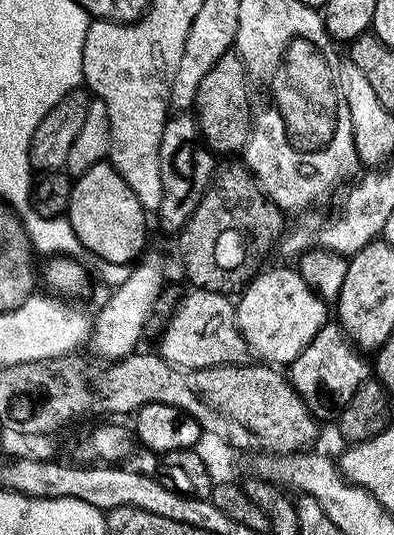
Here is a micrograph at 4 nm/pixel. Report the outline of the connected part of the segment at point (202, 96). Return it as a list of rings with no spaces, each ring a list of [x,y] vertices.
[[[229,52],[221,56],[206,72],[198,85],[194,117],[200,125],[204,145],[216,156],[232,156],[243,151],[252,130],[252,110],[248,106],[248,80],[244,76],[244,61],[239,54]]]

